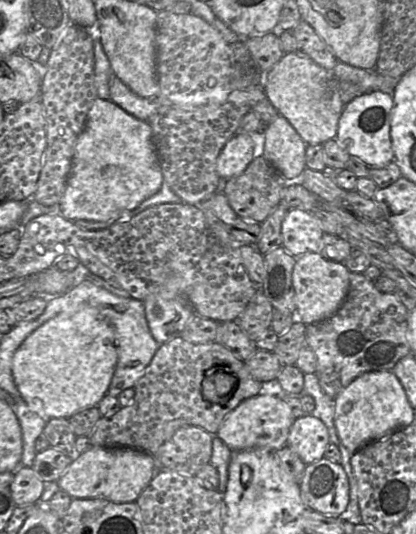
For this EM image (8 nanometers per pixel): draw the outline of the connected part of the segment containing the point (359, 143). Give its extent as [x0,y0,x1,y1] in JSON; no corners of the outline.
[334,91,394,168]

